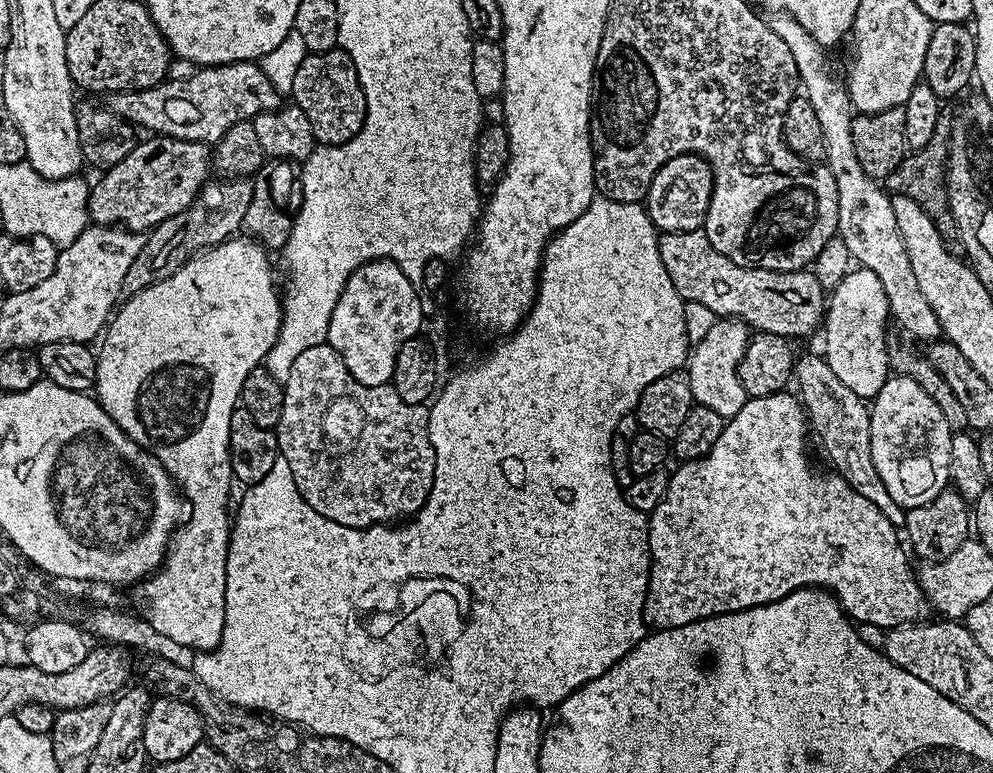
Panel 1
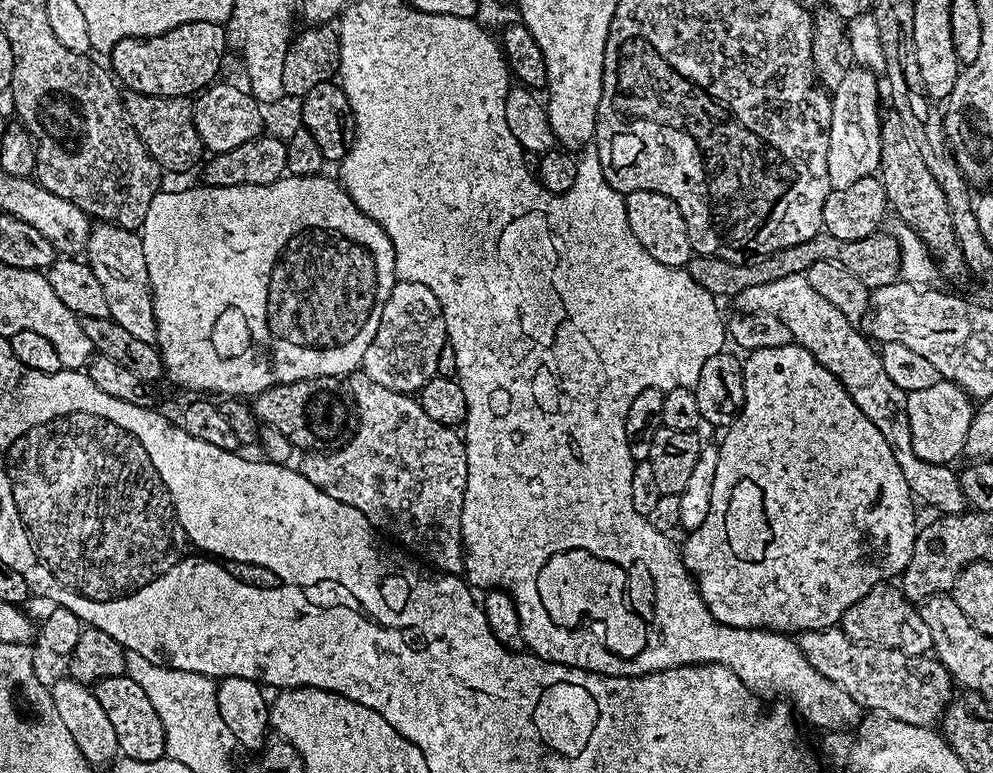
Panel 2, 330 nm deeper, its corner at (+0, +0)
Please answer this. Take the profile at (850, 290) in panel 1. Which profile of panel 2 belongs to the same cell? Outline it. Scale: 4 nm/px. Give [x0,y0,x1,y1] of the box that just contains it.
[682,342,918,634]

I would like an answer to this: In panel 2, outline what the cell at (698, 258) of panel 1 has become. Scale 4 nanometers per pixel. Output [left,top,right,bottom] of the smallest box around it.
[734,275,967,515]

